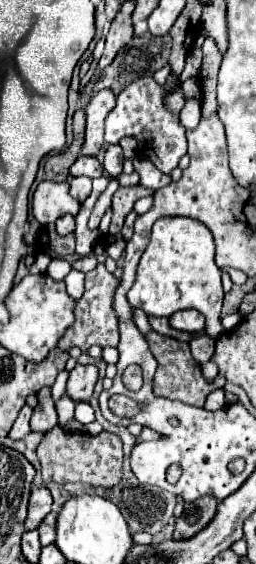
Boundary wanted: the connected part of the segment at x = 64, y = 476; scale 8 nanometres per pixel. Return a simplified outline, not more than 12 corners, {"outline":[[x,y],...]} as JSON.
{"outline":[[48,431],[44,483],[108,489],[122,479],[122,441],[102,431]]}

